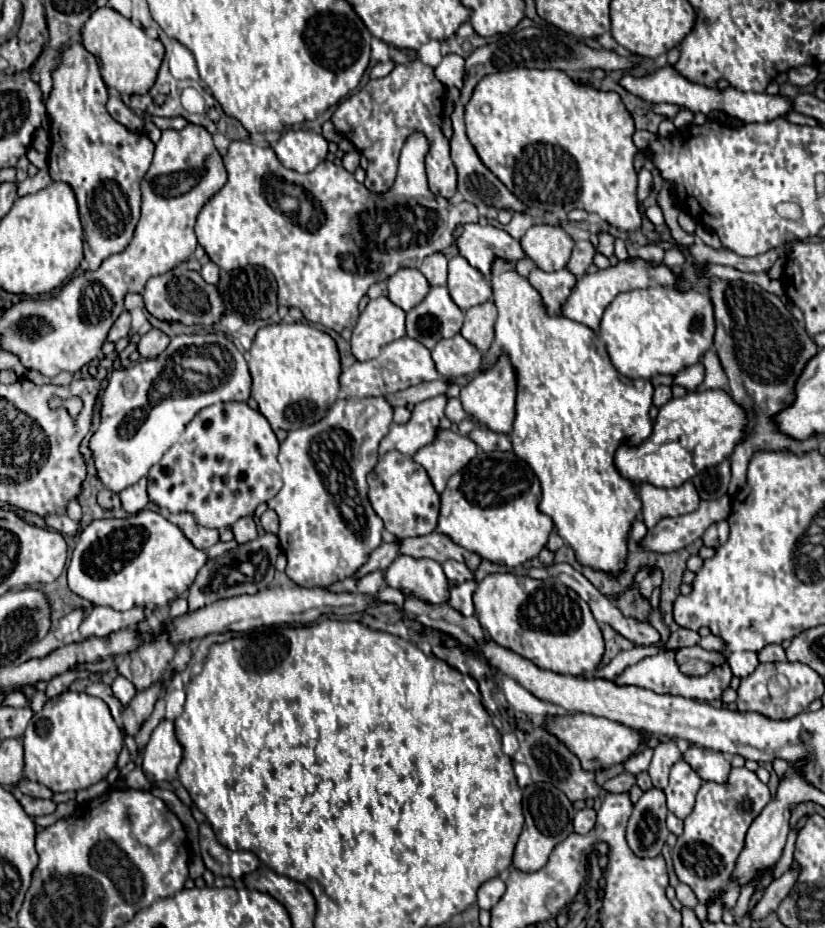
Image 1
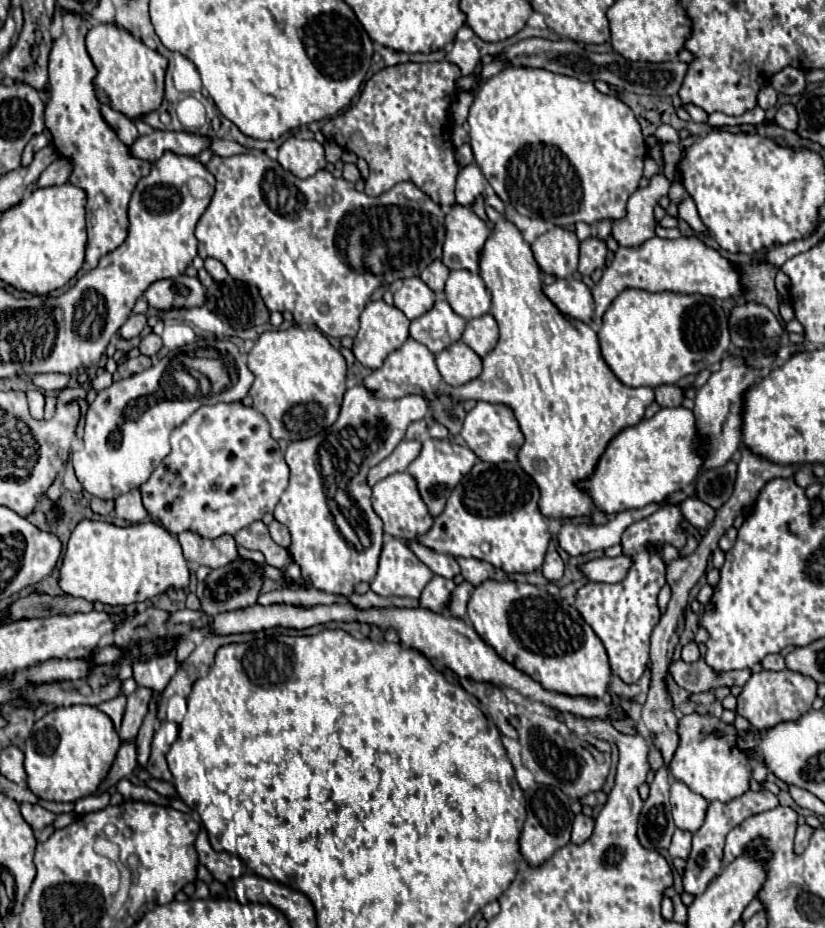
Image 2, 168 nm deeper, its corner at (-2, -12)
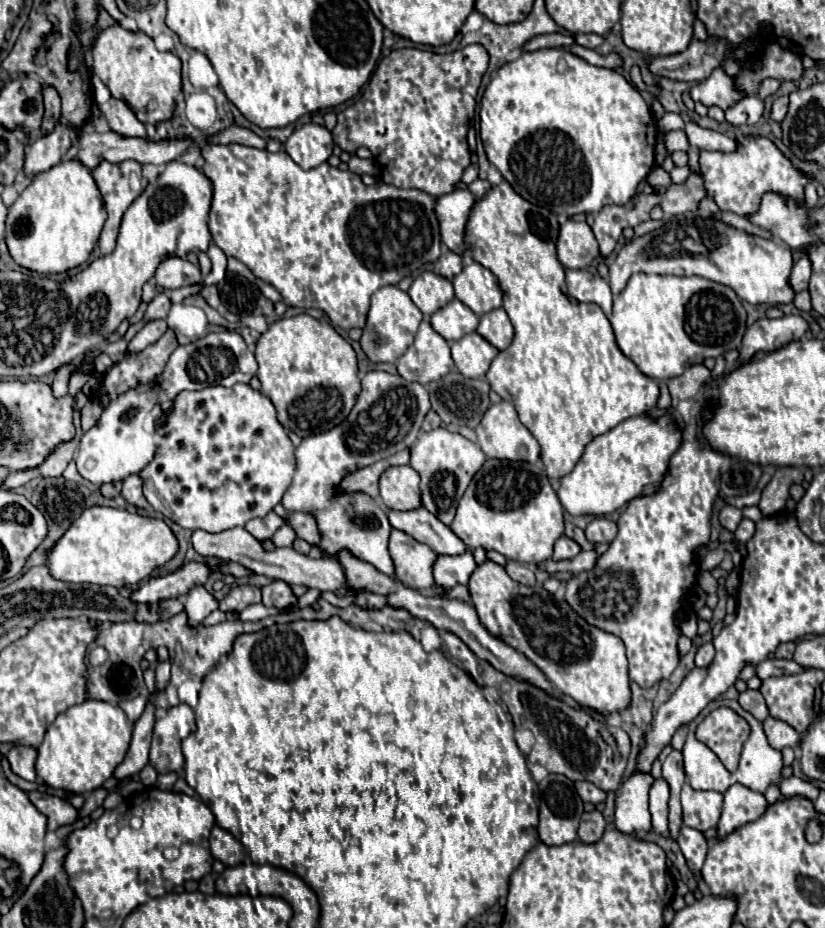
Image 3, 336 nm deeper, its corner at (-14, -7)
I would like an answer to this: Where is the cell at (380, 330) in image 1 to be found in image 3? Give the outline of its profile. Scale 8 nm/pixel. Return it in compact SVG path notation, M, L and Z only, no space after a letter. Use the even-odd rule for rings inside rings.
M382 286L372 296L372 306L368 310L366 326L364 326L362 338L360 338L360 346L372 362L394 364L406 352L406 348L412 344L420 322L422 322L422 312L410 300L408 292L400 290L398 286Z

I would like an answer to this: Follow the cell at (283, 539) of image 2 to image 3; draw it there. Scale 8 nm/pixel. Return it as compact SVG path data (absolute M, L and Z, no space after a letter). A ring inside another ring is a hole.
M290 512L286 516L288 524L296 530L296 536L306 540L308 544L318 544L320 542L320 532L318 532L318 524L316 518L312 514L306 512Z

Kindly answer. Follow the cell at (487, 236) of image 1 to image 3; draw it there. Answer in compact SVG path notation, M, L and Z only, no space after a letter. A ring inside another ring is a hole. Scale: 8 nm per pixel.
M454 190L436 198L436 218L440 222L442 242L456 254L464 252L464 224L468 220L468 208L476 198L470 190Z

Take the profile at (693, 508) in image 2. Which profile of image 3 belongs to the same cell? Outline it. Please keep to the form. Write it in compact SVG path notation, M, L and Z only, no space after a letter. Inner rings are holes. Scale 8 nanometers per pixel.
M734 506L722 508L722 512L720 512L720 524L722 524L726 530L734 532L736 526L740 524L740 520L742 520L742 510L738 510L738 508L734 508Z

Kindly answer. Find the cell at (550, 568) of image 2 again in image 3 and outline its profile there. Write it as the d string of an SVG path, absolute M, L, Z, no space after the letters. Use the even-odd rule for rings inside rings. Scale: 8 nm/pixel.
M560 536L560 538L556 540L556 544L554 544L554 554L552 554L552 558L554 558L554 560L570 560L570 558L578 556L580 552L582 552L582 548L580 548L572 538Z

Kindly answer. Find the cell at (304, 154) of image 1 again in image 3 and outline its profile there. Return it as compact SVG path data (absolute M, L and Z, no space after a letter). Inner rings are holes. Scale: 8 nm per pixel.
M306 124L294 130L284 142L284 150L288 156L304 170L316 168L326 162L332 154L334 142L330 130L318 124Z

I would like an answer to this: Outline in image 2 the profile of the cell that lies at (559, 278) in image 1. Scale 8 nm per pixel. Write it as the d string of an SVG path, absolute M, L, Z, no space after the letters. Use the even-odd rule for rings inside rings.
M556 279L544 287L544 295L560 309L562 315L590 323L594 305L592 293L580 279Z

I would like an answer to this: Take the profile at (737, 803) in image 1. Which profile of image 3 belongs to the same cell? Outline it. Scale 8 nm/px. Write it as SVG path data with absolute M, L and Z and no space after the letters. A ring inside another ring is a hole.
M734 784L724 794L724 812L718 822L718 838L724 838L738 826L752 822L752 818L760 818L766 810L768 802L762 794L744 788L742 784Z

